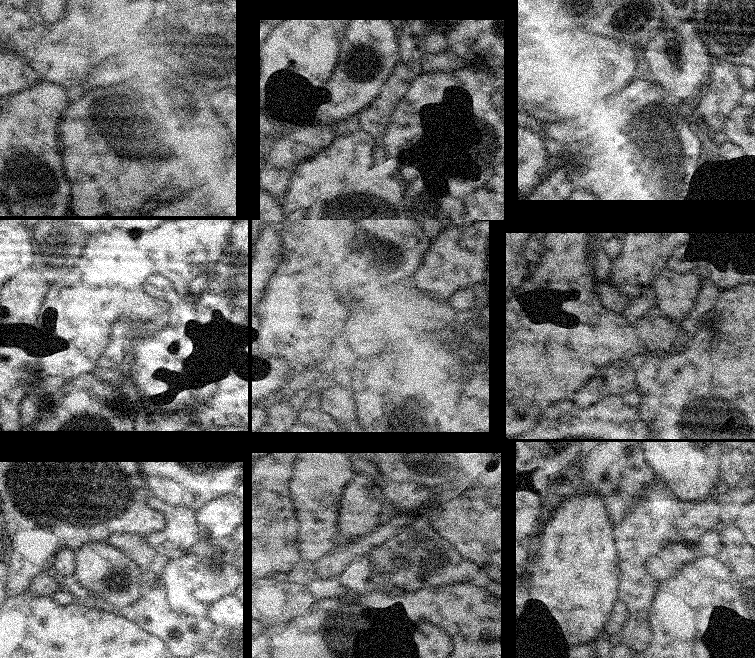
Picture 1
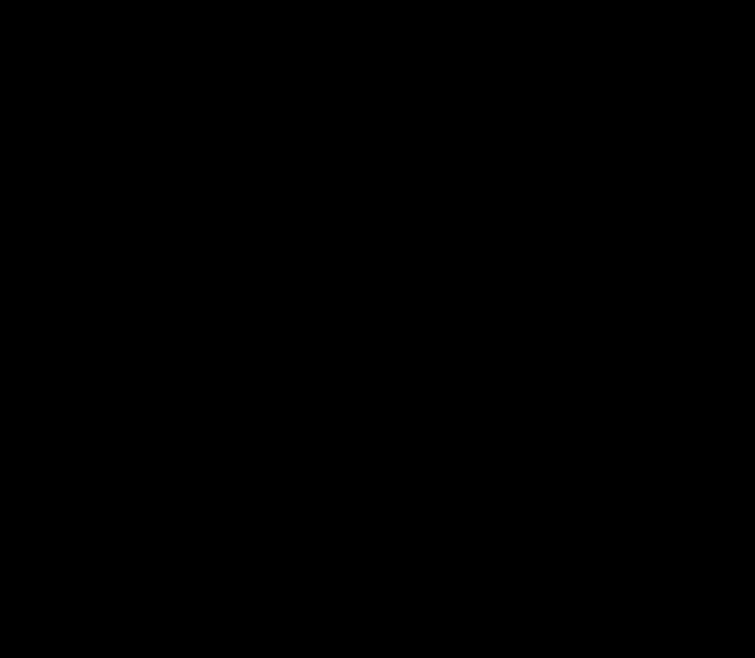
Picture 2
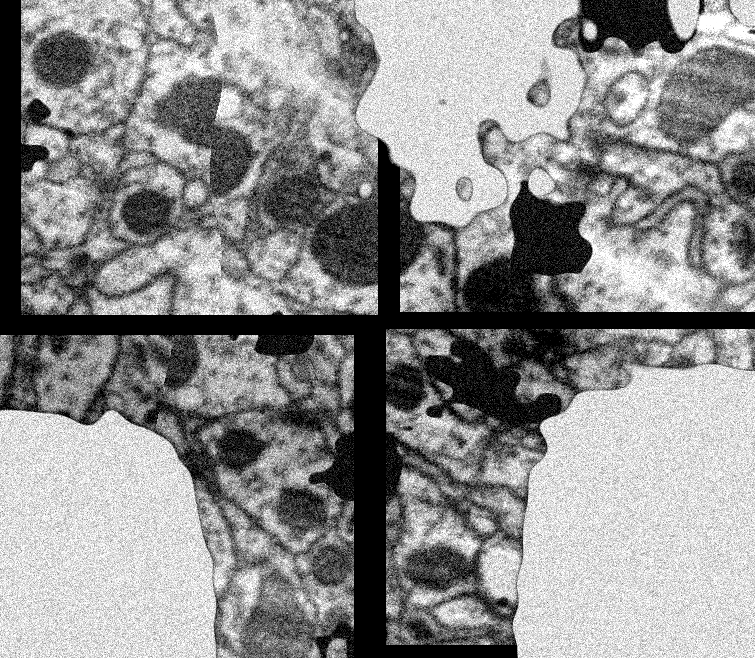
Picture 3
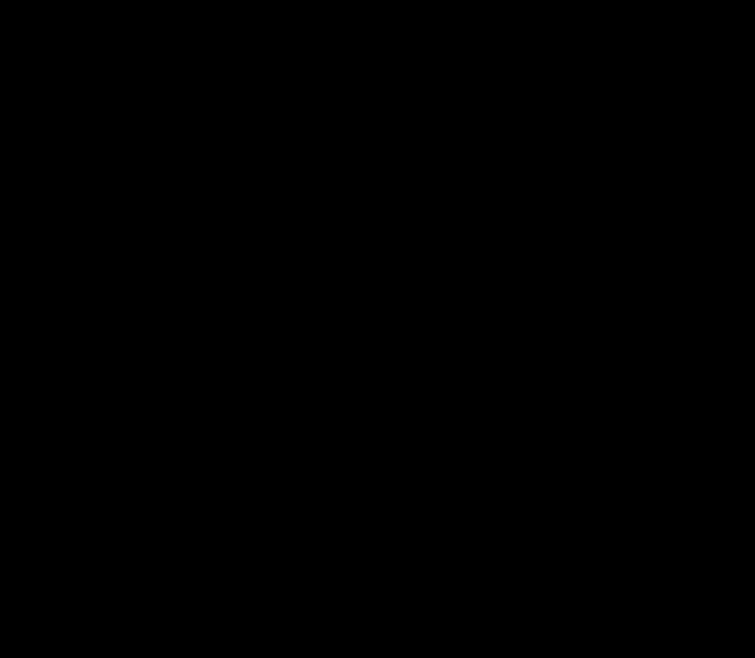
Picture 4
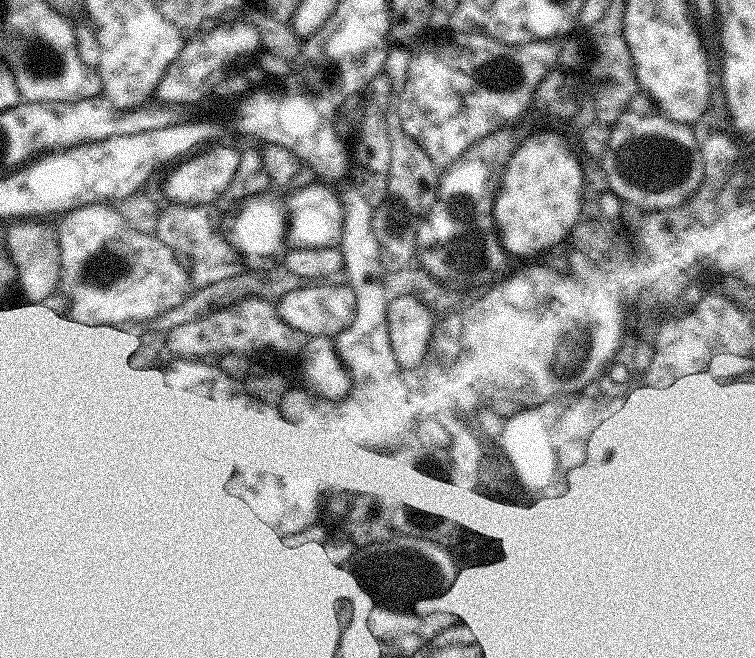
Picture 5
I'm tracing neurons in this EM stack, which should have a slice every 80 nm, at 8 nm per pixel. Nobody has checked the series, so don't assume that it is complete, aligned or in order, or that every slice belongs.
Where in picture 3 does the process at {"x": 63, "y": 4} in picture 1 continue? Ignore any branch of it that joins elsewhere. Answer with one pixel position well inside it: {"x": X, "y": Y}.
{"x": 708, "y": 97}

